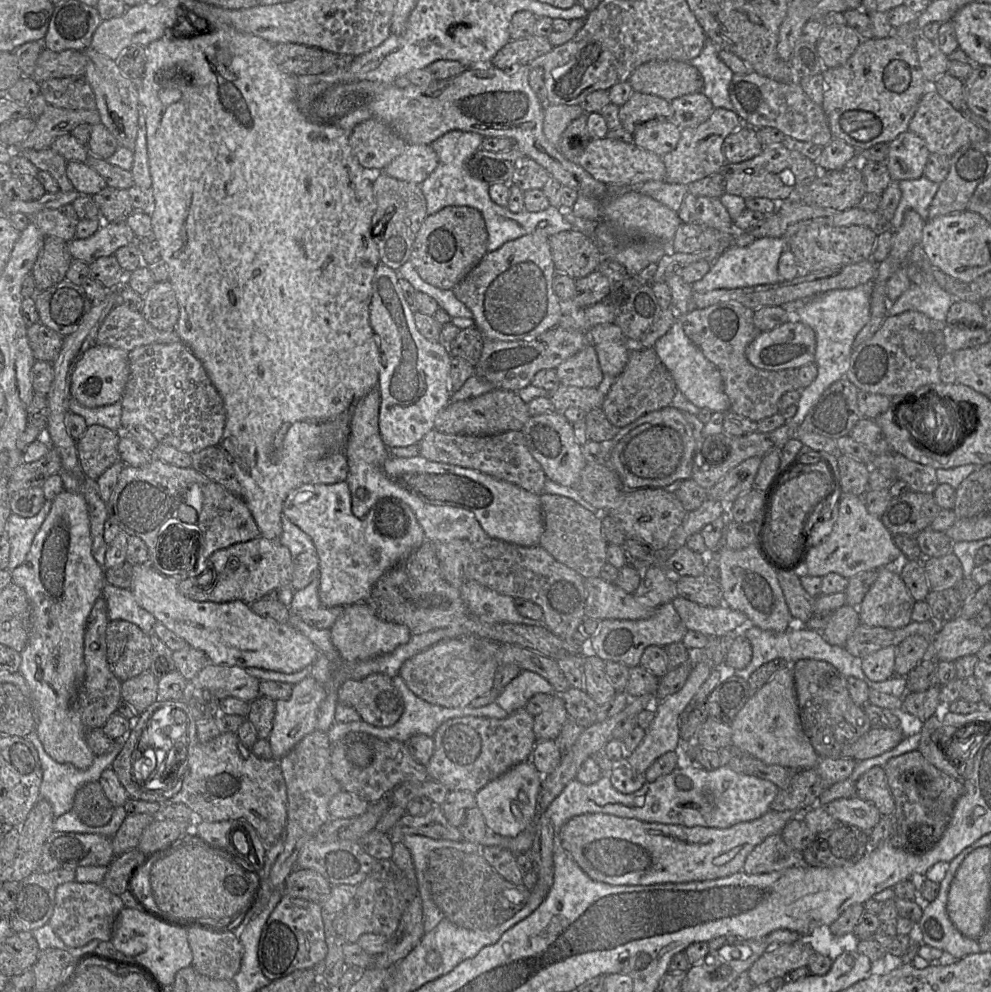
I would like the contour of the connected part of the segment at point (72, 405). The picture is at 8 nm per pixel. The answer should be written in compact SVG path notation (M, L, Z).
M71 397L69 401L69 412L82 416L87 426L102 425L113 431L122 431L121 400L105 406L86 407Z

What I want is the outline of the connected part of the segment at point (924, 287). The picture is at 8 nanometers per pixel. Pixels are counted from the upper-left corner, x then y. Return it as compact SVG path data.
M922 249L922 283L912 283L891 305L889 316L916 311L946 323L948 311L955 299L937 283L932 269L933 266Z

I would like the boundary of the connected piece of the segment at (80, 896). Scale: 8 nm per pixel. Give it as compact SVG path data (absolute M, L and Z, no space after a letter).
M66 882L56 887L54 911L48 924L67 946L82 947L93 939L109 941L115 919L123 908L124 904L120 896L113 894L100 884Z

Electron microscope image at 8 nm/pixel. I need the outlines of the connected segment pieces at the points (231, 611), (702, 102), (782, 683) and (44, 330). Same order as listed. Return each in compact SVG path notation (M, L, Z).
M150 564L133 565L133 582L130 590L140 607L152 614L168 630L184 639L189 646L203 651L209 662L214 665L255 667L291 674L310 667L318 656L319 650L311 640L288 622L280 623L271 618L260 617L252 611L249 604L240 600L224 603L191 600L180 593L172 579L159 573Z
M702 92L678 97L670 104L673 109L671 122L681 130L705 122L714 110L713 104Z
M791 667L775 672L767 683L751 695L730 724L730 729L732 745L768 765L805 770L815 768L820 758L801 726Z
M41 322L28 326L27 336L36 360L53 363L63 344L63 337Z

